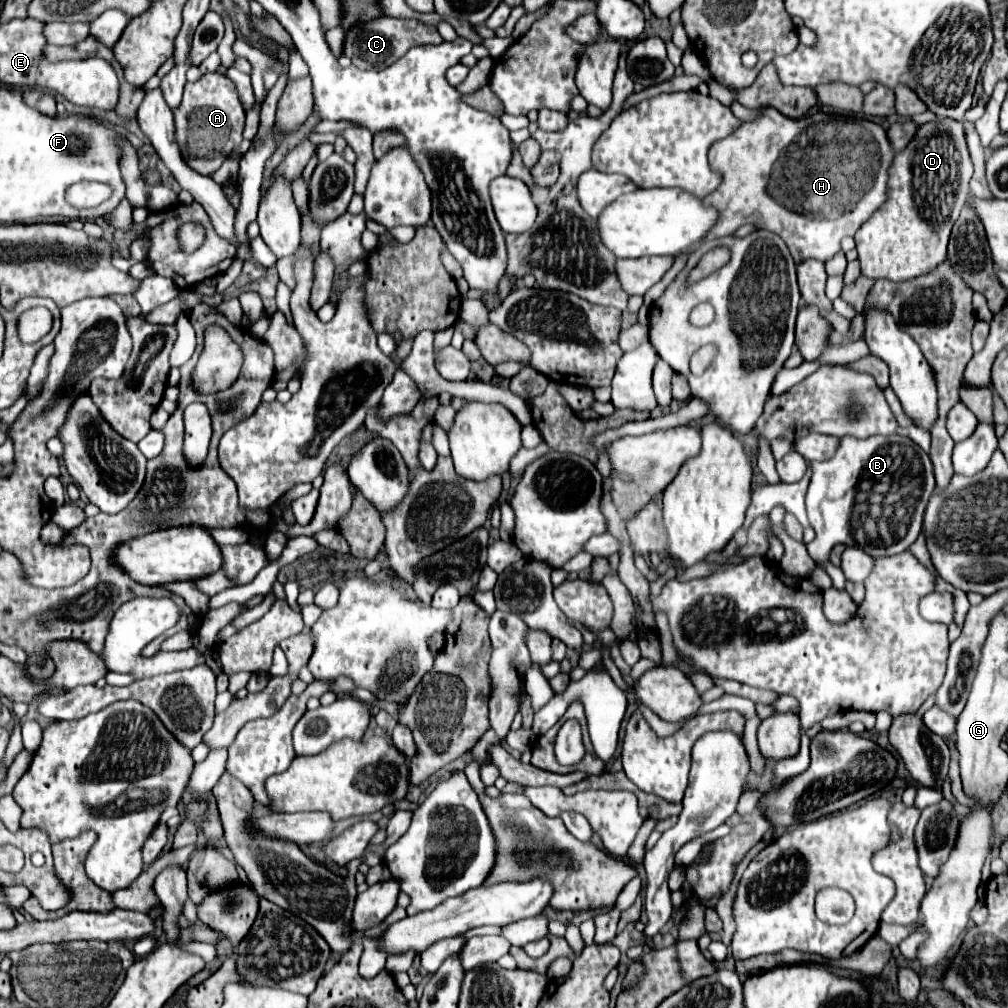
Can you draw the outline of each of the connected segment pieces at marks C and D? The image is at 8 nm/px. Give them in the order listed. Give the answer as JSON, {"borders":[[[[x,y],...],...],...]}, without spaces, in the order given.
{"borders":[[[[380,17],[372,23],[364,23],[364,25],[356,25],[354,29],[350,29],[346,33],[346,43],[344,43],[344,55],[348,55],[352,59],[352,63],[356,67],[366,67],[366,69],[386,69],[390,67],[394,61],[398,61],[408,49],[416,47],[416,45],[424,45],[424,43],[442,43],[444,39],[440,37],[440,33],[436,31],[436,27],[432,25],[424,25],[420,21],[412,21],[412,19],[390,19],[390,17]]],[[[936,117],[918,127],[914,141],[894,155],[888,179],[888,201],[854,235],[862,273],[872,279],[906,281],[932,271],[946,259],[948,237],[970,189],[972,161],[962,121]]]]}

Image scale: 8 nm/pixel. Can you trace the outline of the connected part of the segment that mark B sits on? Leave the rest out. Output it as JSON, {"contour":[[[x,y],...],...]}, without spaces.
{"contour":[[[872,435],[866,439],[842,437],[840,447],[832,459],[812,463],[812,479],[806,495],[806,509],[816,539],[808,543],[808,553],[814,561],[828,561],[830,549],[836,543],[860,547],[872,557],[898,555],[906,551],[920,535],[922,515],[934,491],[934,473],[928,453],[924,453],[912,439],[902,435]]]}

